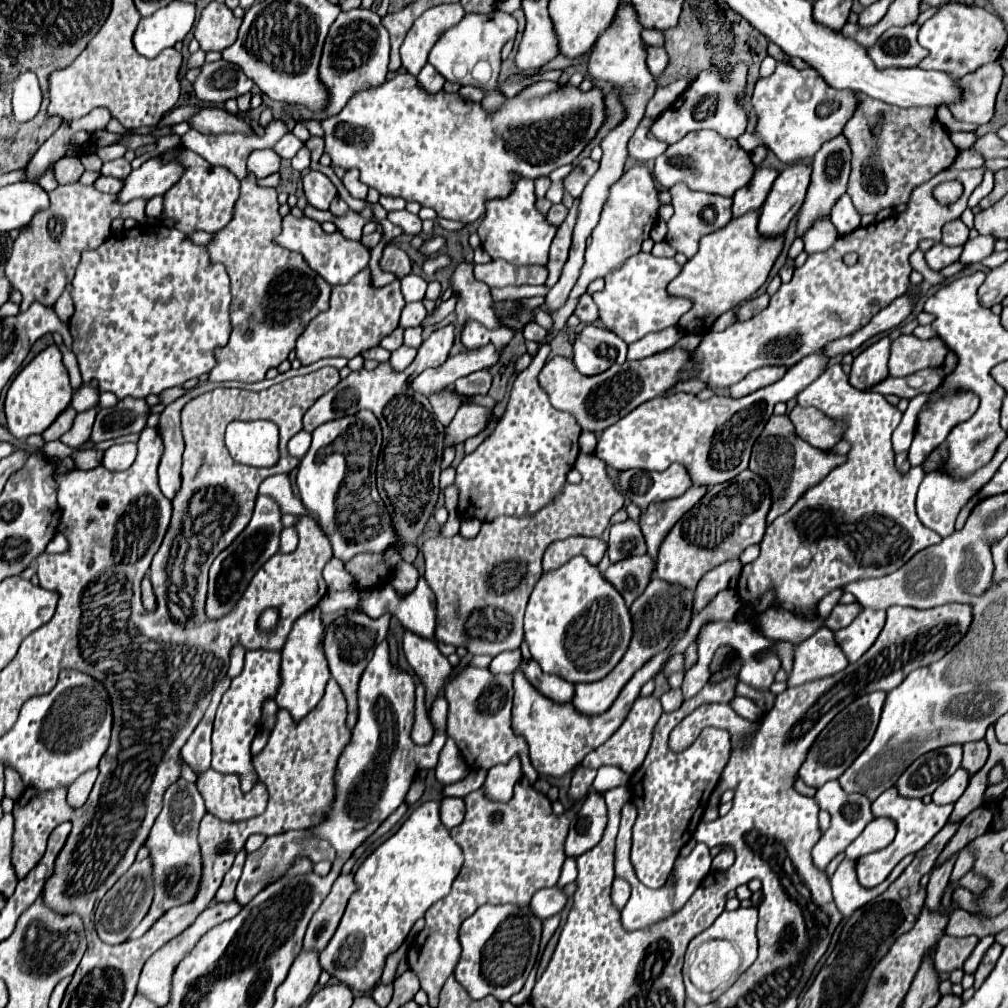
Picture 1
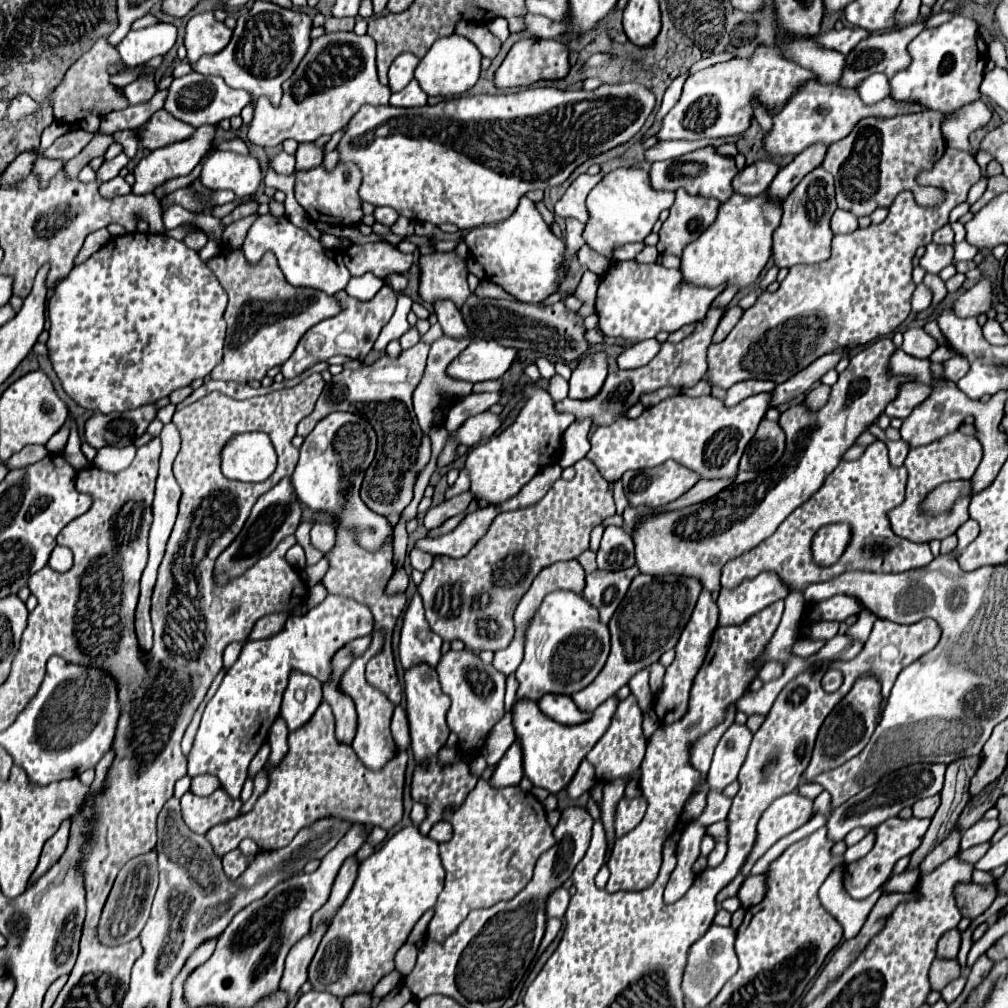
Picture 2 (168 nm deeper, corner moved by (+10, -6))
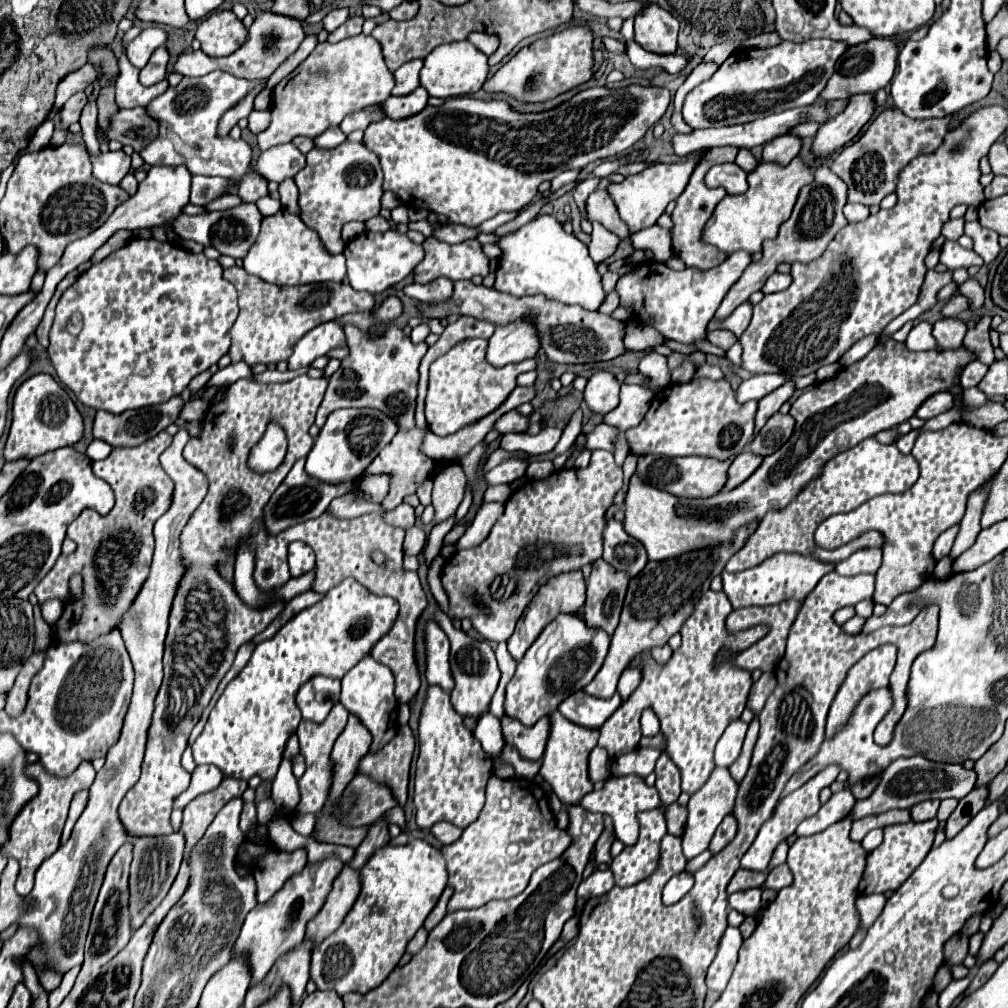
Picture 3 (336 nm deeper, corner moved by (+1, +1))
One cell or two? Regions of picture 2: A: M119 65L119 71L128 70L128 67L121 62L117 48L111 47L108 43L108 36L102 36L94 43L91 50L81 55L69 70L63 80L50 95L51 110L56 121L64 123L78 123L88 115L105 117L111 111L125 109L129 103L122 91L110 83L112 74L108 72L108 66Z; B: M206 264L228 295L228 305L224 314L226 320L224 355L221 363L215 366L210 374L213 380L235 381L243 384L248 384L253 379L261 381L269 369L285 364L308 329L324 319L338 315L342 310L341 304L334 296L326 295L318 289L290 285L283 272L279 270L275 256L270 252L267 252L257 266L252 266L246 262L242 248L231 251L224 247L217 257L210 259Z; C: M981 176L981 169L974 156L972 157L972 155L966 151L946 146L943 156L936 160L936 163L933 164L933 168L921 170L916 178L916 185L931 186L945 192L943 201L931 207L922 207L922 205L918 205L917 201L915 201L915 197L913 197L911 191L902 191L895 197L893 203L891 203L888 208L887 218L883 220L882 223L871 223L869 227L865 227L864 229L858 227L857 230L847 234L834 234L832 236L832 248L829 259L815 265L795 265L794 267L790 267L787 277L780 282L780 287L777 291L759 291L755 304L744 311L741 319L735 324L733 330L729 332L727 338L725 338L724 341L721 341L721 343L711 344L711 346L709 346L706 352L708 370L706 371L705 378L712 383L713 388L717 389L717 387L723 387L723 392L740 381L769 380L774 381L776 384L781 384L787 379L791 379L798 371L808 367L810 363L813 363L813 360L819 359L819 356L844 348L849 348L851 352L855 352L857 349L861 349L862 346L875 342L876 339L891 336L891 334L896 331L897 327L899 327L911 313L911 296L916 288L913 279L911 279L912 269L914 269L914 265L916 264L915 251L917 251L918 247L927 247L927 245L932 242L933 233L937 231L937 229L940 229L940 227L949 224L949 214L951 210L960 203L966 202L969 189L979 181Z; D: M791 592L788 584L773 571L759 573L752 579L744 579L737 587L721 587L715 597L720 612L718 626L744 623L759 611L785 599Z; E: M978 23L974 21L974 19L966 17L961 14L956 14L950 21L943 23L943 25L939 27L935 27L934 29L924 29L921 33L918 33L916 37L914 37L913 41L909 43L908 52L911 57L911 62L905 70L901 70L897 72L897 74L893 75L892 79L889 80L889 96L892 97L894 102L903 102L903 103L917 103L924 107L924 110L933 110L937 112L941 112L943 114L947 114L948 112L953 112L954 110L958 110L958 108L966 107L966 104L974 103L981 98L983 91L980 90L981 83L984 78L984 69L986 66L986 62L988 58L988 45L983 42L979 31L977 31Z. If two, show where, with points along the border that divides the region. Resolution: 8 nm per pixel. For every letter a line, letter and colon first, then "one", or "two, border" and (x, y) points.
A: one
B: one
C: one
D: one
E: one

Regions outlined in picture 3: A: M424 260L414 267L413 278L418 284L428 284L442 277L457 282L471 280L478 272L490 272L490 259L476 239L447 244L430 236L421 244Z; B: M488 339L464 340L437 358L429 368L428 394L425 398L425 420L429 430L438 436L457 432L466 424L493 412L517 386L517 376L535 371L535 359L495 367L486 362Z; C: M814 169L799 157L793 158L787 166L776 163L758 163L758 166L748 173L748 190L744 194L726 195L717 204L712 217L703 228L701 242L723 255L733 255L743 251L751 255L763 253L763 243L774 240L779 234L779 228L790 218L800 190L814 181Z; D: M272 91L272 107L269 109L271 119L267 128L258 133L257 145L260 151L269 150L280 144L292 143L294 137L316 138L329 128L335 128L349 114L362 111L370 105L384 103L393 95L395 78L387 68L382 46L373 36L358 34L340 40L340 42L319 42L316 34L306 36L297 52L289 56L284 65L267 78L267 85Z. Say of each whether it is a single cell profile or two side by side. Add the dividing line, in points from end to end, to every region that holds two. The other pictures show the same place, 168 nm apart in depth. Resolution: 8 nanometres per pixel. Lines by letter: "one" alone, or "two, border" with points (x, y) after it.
A: one
B: one
C: one
D: two, border (319, 43), (288, 74), (281, 78), (274, 85), (273, 89)

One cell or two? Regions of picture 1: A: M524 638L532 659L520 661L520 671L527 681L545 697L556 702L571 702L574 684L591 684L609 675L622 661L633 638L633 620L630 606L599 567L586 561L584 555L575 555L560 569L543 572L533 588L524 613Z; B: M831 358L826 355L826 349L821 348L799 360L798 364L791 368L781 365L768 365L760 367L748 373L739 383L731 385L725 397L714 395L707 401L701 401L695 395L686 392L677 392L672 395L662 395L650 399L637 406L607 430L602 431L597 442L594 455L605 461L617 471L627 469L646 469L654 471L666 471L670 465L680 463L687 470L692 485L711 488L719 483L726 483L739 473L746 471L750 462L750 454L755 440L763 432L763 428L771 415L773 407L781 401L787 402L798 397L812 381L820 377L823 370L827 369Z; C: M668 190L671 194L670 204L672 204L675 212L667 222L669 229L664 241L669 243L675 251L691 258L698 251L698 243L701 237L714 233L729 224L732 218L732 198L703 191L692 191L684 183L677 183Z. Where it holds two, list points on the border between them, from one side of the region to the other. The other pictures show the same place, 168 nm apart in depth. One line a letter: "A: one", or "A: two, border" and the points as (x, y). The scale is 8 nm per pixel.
A: two, border (531, 659), (546, 673), (557, 674), (573, 684)
B: two, border (787, 368), (784, 374), (775, 382), (757, 388), (745, 396), (735, 398), (728, 394)
C: one

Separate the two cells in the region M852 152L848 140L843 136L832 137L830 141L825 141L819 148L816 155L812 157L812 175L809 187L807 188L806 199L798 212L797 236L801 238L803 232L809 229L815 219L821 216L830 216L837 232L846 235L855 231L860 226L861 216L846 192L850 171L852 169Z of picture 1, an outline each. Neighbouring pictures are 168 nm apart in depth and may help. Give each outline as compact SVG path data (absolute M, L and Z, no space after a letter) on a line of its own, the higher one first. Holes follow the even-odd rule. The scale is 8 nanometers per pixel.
M843 136L832 137L830 141L825 141L819 148L816 155L812 157L810 165L812 166L812 175L809 187L807 188L806 199L798 212L797 236L801 238L803 232L809 229L815 219L821 216L830 216L830 211L839 197L844 196L850 171L852 169L852 152L848 140Z
M847 192L844 193L844 196L839 197L839 200L835 202L830 211L830 219L832 219L835 228L837 228L839 236L858 229L861 216L853 206L853 202Z

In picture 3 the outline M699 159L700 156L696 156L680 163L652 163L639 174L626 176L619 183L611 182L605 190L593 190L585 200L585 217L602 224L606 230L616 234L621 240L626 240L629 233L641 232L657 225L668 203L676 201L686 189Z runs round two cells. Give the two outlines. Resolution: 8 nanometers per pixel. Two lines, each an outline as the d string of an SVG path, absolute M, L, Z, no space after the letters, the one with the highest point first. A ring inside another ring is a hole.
M696 156L680 163L652 163L639 174L626 176L619 183L608 184L606 188L608 195L613 200L616 209L619 209L620 220L625 224L629 233L641 232L641 230L657 225L657 221L665 213L668 203L676 201L682 191L686 189L699 159L700 156Z
M606 189L593 190L585 200L584 210L587 219L602 224L606 230L616 234L621 240L629 237L627 227L620 220L619 209L616 209Z

